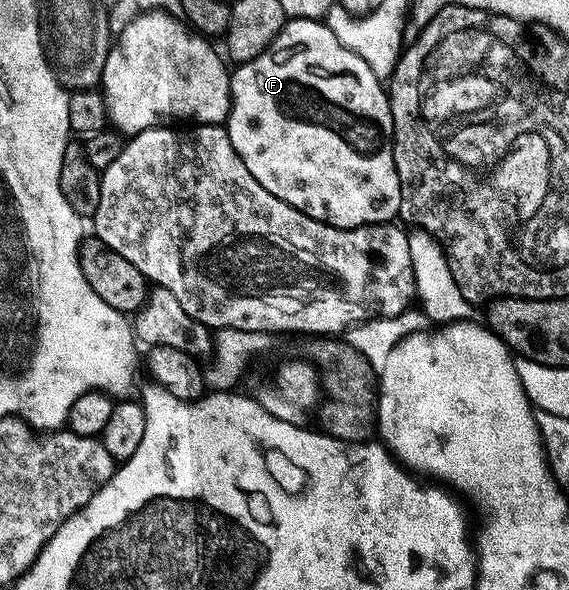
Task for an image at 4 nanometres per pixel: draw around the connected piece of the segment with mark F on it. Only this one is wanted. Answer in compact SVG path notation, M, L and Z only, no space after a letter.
M289 19L267 50L258 54L258 58L239 65L235 71L230 76L232 109L229 110L226 121L228 137L234 150L238 150L238 158L246 162L246 170L250 170L250 174L254 174L254 178L258 178L258 182L262 182L262 186L274 194L274 198L282 198L282 202L294 206L302 214L335 228L361 228L367 224L387 224L397 219L395 216L402 212L402 199L398 170L394 166L392 153L392 111L388 105L388 93L385 85L374 78L374 70L370 70L370 66L366 66L366 62L362 62L354 50L346 50L346 46L334 38L327 23L320 20Z

